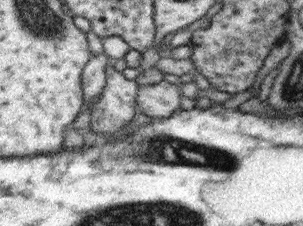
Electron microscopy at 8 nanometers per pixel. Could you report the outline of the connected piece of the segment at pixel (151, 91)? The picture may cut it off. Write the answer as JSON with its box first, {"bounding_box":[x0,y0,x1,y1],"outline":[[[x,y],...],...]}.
{"bounding_box":[137,79,181,119],"outline":[[[163,79],[156,84],[138,85],[137,112],[145,118],[160,119],[171,116],[181,107],[180,86]]]}

